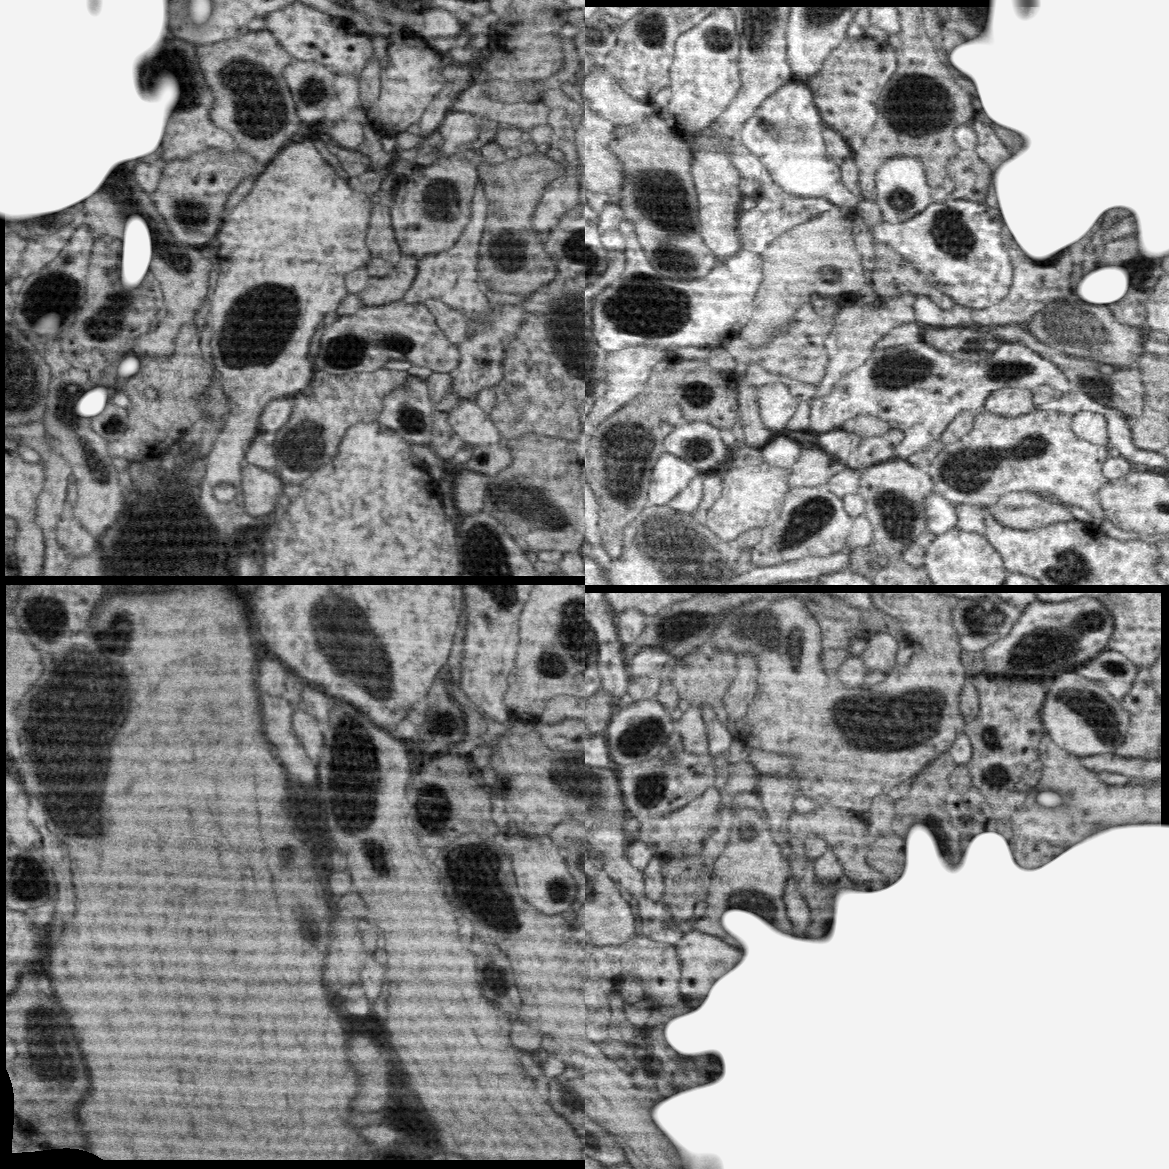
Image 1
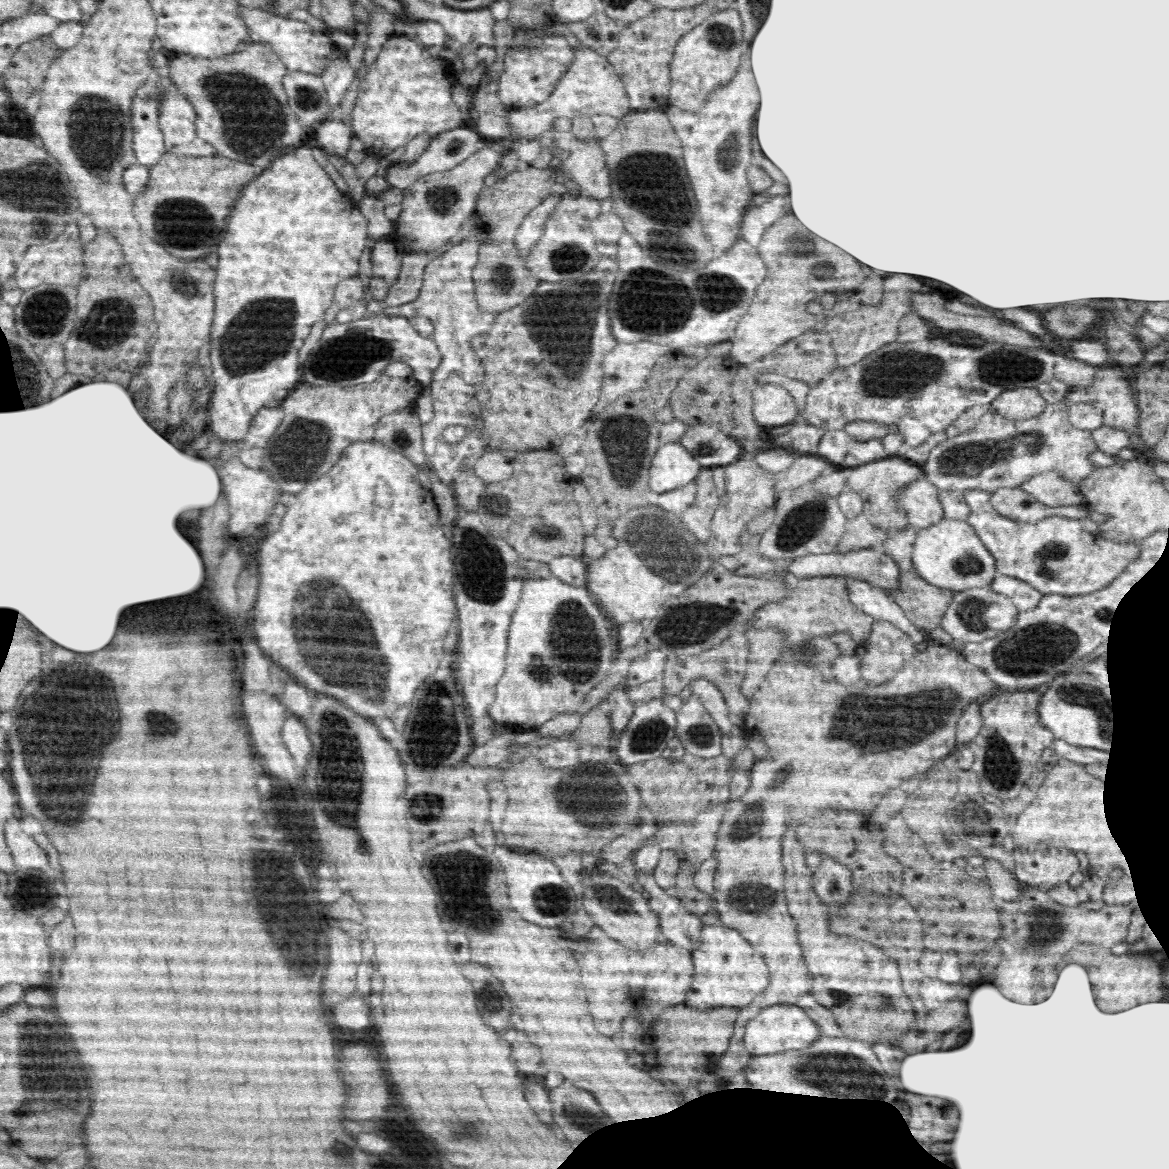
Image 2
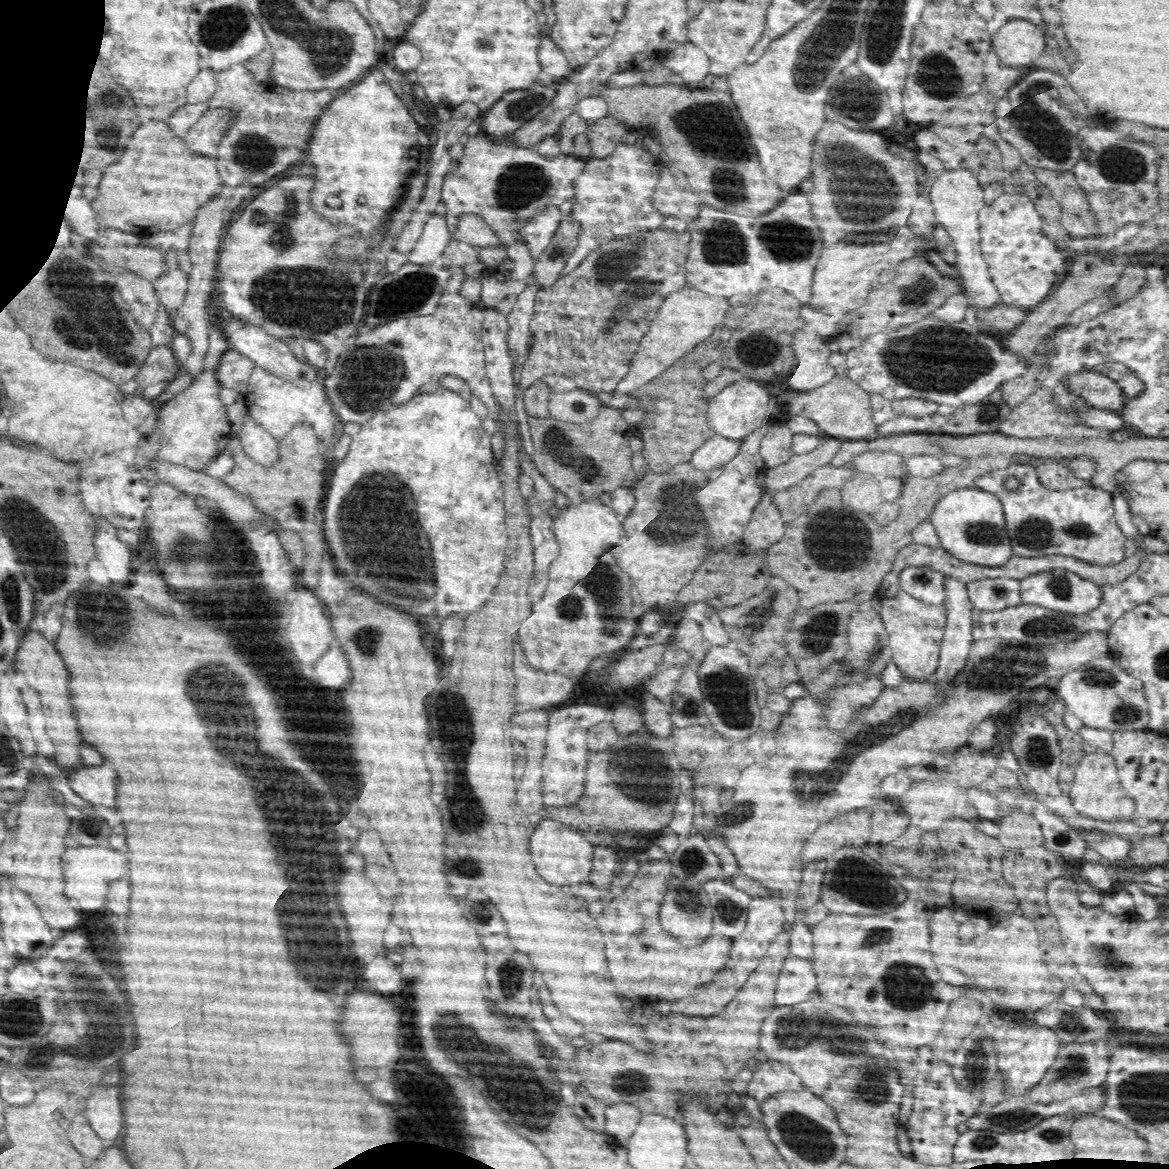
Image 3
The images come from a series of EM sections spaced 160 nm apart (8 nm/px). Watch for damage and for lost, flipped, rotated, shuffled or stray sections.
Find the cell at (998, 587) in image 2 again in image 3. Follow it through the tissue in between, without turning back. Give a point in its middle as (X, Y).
(1060, 591)

